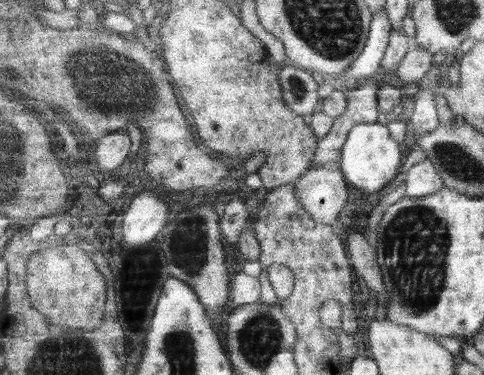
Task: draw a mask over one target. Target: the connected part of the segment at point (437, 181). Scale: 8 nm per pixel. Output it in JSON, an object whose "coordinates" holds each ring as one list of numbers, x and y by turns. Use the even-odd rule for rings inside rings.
{"coordinates":[[427,158,414,164,408,170,404,183,407,197,432,195,446,186,435,165]]}

